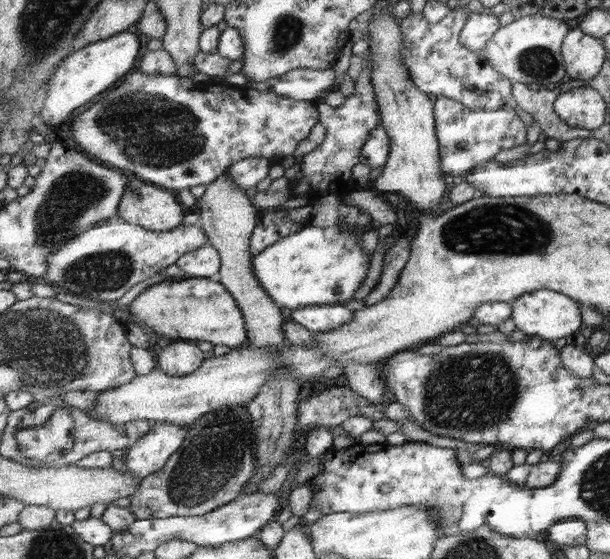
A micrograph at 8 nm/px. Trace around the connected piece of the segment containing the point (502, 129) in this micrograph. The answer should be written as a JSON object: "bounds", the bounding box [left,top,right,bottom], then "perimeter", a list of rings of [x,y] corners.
{"bounds":[434,97,527,180],"perimeter":[[[437,97],[434,110],[442,169],[444,174],[450,175],[455,180],[463,179],[481,163],[493,161],[501,150],[515,148],[527,142],[527,124],[519,118],[513,105],[505,105],[499,110],[473,112],[451,98]]]}

